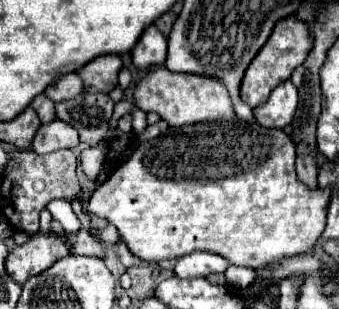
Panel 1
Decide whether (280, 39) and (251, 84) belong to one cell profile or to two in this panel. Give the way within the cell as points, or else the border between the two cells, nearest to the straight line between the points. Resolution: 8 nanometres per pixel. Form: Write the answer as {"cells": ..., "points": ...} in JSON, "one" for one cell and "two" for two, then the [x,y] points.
{"cells":"one","points":[[261,63]]}

